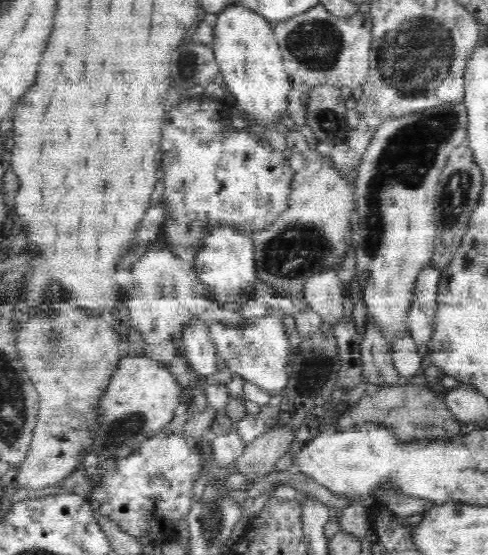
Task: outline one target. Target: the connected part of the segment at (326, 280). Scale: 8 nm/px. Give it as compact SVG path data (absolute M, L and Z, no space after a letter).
M335 269L315 273L304 286L304 298L319 313L324 323L333 327L346 318L343 286Z

